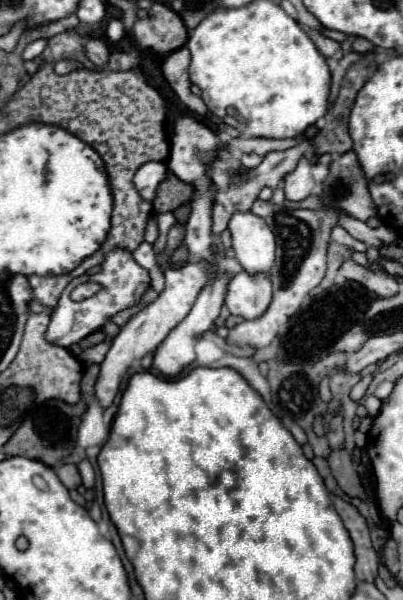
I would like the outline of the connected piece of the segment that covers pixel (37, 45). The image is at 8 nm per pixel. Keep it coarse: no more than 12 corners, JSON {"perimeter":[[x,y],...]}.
{"perimeter":[[47,40],[30,43],[23,52],[23,60],[39,56]]}

